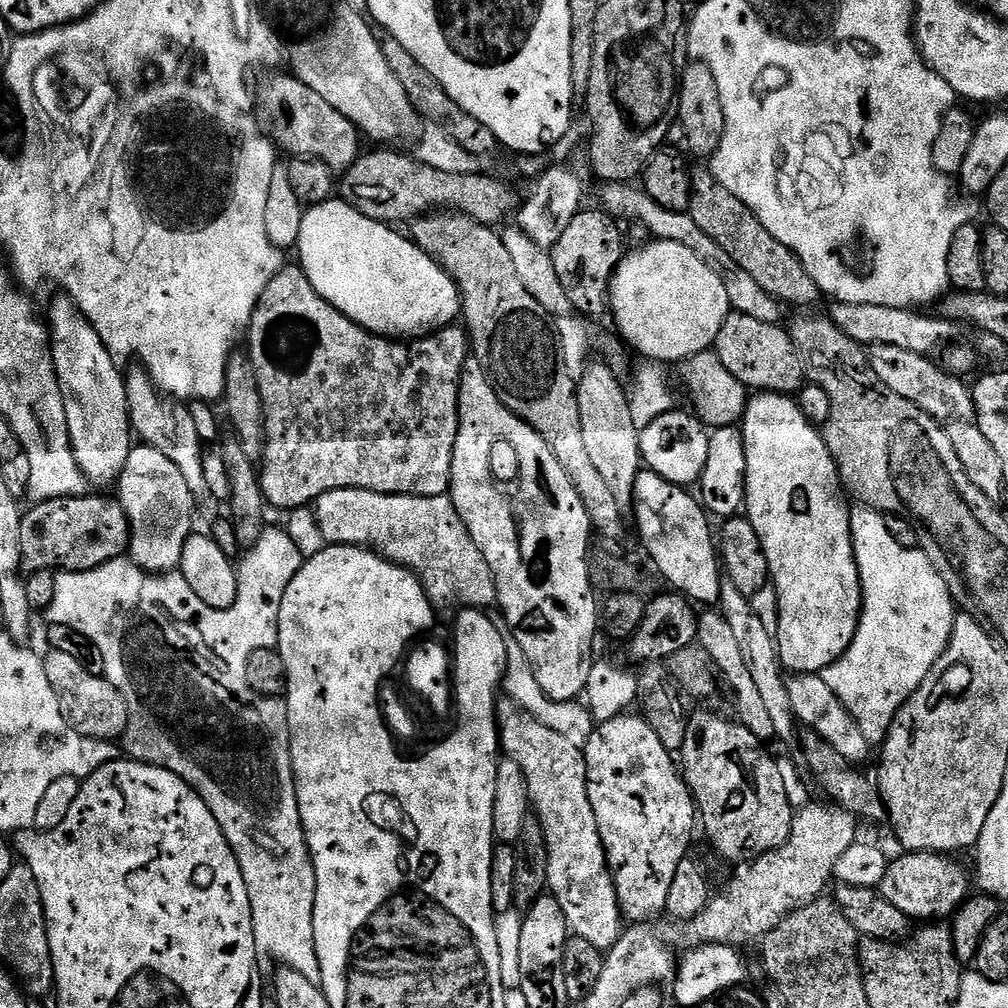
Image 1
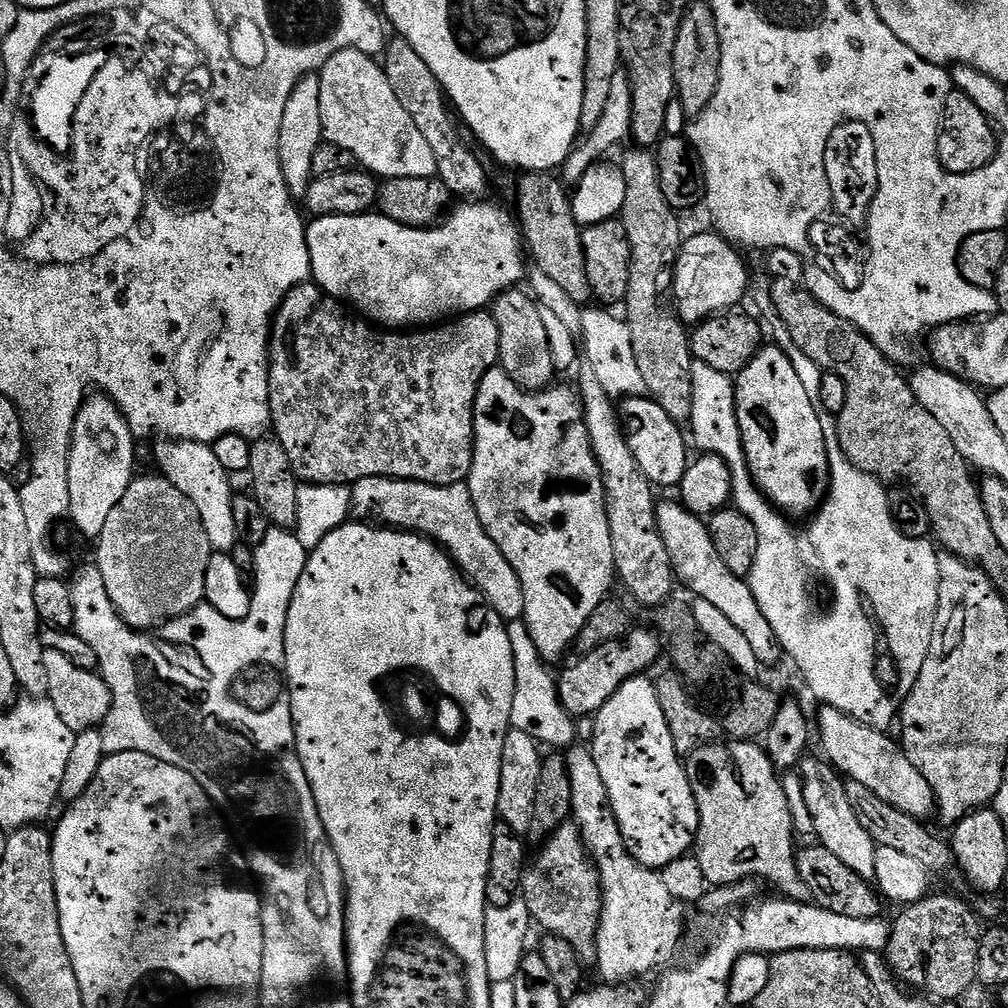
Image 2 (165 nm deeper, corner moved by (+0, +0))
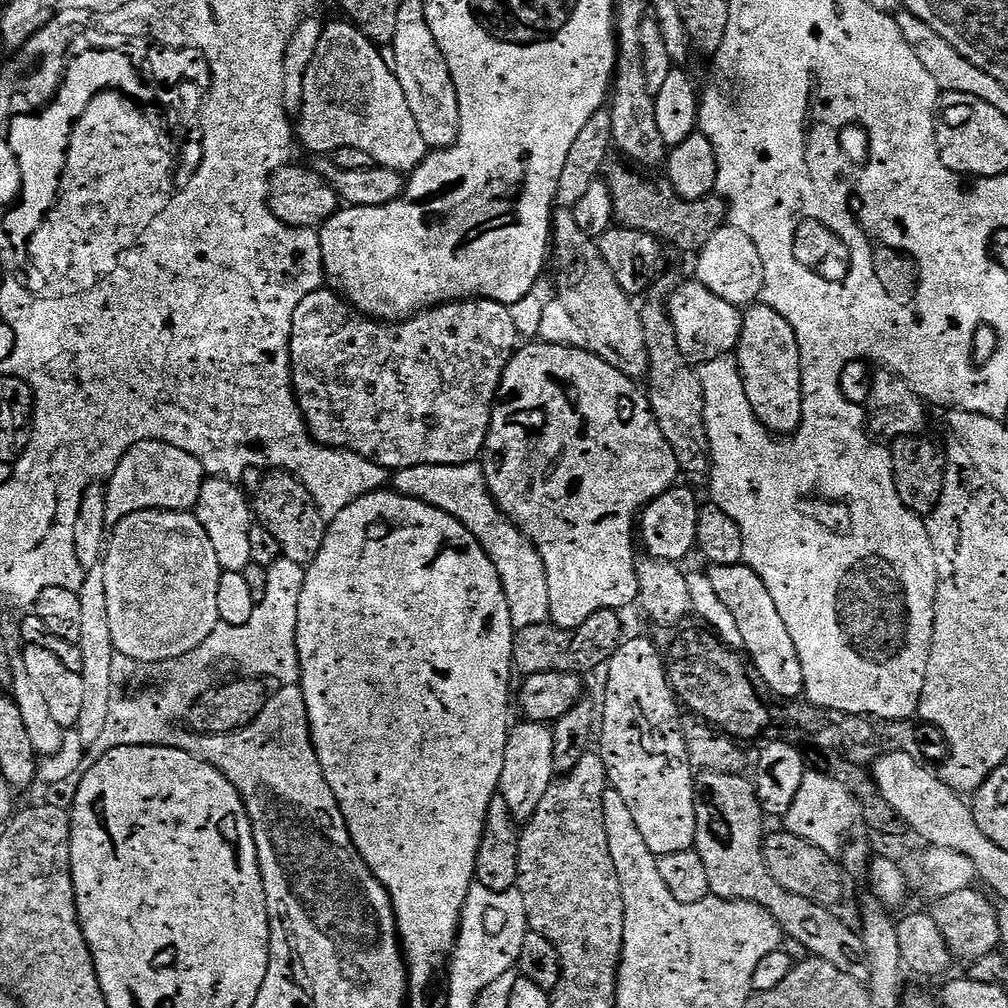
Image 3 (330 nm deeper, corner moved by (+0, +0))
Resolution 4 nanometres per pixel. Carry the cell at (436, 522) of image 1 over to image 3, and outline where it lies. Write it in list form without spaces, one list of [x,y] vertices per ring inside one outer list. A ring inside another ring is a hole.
[[[479,463],[458,466],[410,466],[397,468],[391,473],[390,484],[403,496],[418,498],[446,514],[458,518],[474,538],[486,550],[490,562],[498,570],[506,602],[510,606],[513,629],[538,626],[550,620],[550,586],[546,578],[546,566],[532,541],[525,538],[517,524],[505,518],[504,512],[490,494]]]

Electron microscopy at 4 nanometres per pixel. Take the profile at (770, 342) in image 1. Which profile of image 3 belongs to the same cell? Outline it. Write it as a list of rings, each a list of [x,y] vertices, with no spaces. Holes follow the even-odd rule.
[[[688,278],[685,284],[677,283],[666,303],[674,334],[678,338],[678,350],[682,350],[689,364],[699,366],[712,359],[735,353],[744,321],[741,309],[737,305],[718,298],[718,294],[710,294],[706,286],[697,284],[692,278]]]

